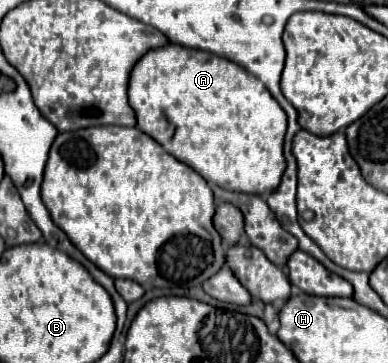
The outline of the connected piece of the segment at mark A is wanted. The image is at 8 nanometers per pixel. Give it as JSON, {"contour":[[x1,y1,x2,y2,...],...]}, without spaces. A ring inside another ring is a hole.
{"contour":[[169,43,163,49,149,51,133,67,129,81,129,103,137,113,137,127,151,135,173,157,193,167,209,183,263,197,281,185,281,177,287,167,283,157,287,115,283,109,279,109,279,103,271,97,271,93,267,93,265,85,239,69,239,65,207,51]]}

